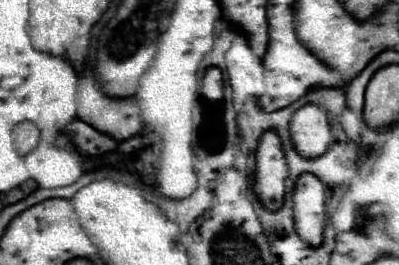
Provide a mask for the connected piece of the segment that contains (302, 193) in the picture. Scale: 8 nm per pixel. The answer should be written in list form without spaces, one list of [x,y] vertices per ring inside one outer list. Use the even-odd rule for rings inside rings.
[[[302,174],[294,186],[294,226],[298,236],[318,248],[324,240],[324,184],[312,174]]]

